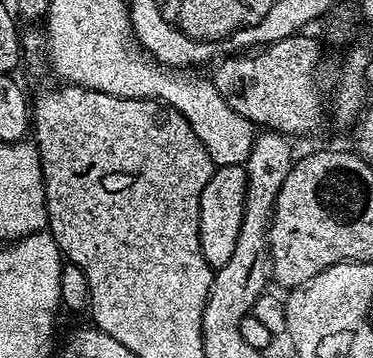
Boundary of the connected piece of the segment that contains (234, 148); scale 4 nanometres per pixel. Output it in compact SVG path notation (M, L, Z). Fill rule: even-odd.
M141 50L141 59L149 63L149 67L157 65L161 71L161 95L158 102L164 103L173 110L180 112L192 127L192 131L199 137L208 155L212 157L214 166L234 167L242 166L249 159L252 143L237 143L233 135L229 135L229 110L231 107L218 95L218 91L210 80L189 77L186 72L174 67L166 67L157 62L149 52Z

